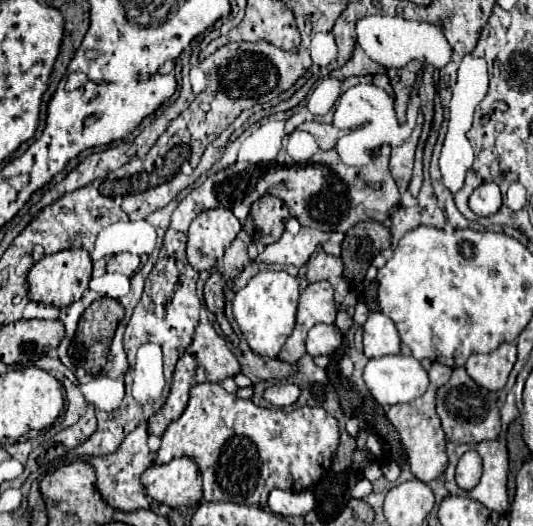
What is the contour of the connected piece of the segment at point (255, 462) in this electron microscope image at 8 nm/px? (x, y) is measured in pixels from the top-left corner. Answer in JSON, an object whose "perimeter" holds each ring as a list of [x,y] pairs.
{"perimeter":[[[197,384],[181,414],[161,436],[155,464],[173,458],[191,458],[203,476],[203,494],[209,502],[265,506],[271,488],[301,492],[313,486],[329,466],[339,444],[339,426],[319,406],[295,410],[259,408],[251,400],[229,394],[221,384]]]}

